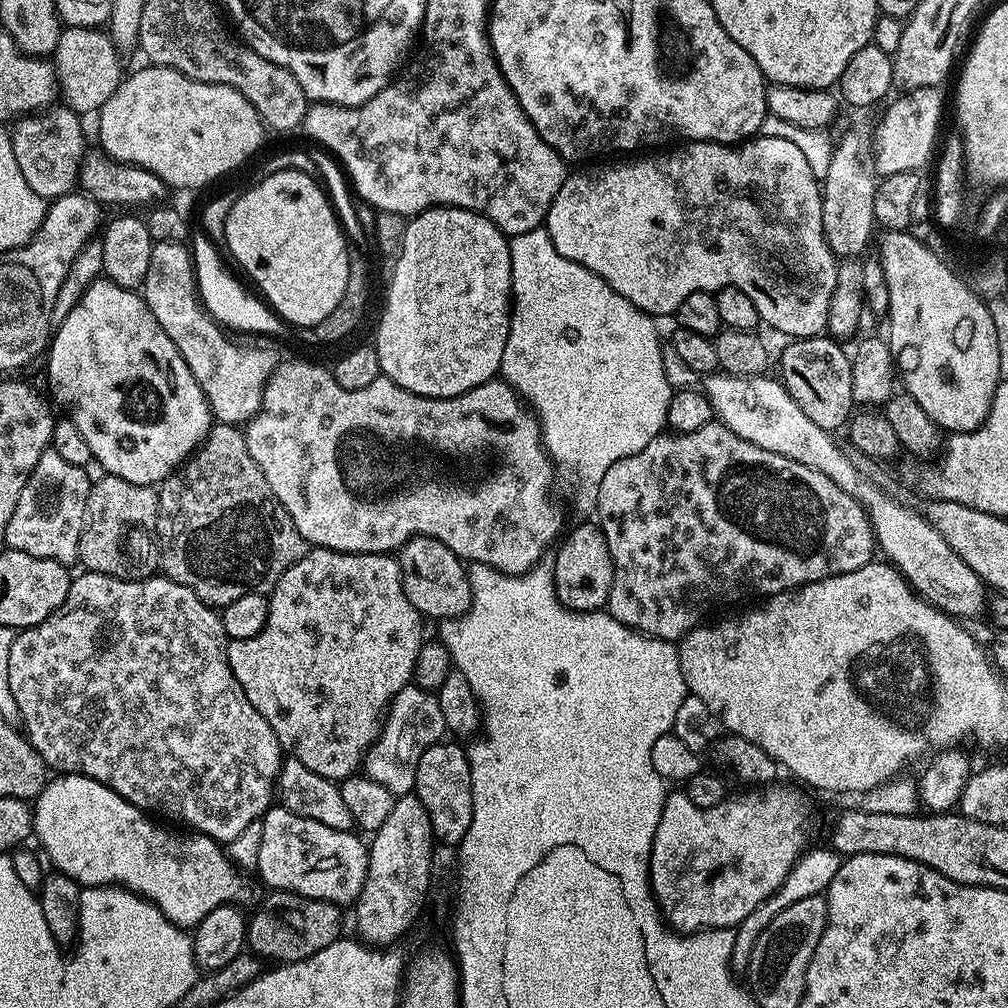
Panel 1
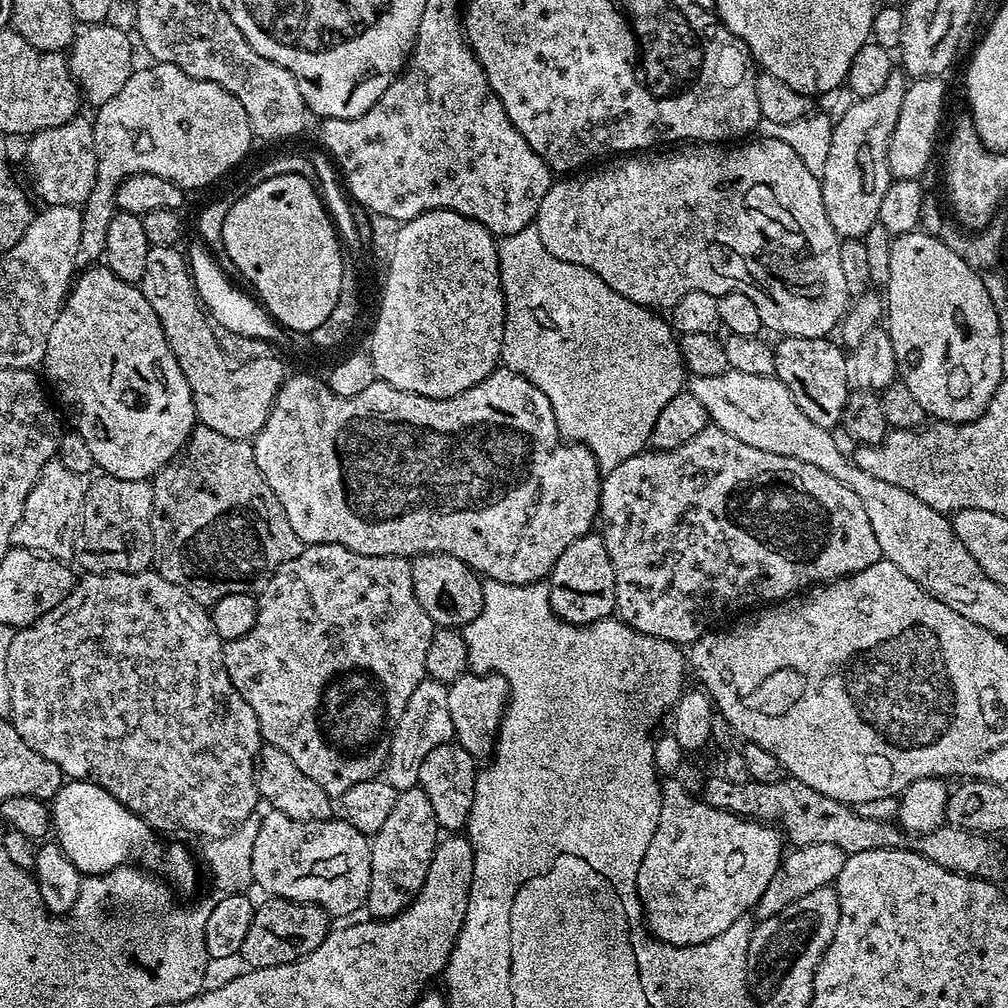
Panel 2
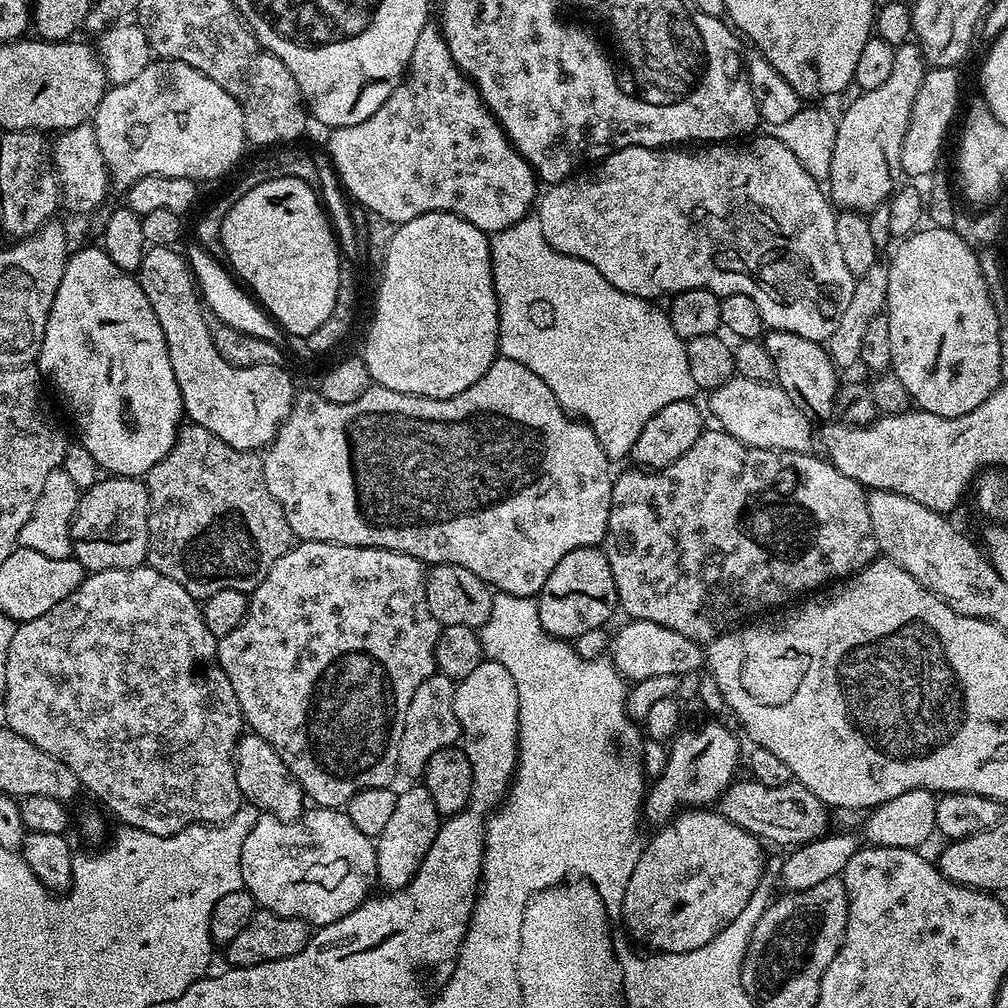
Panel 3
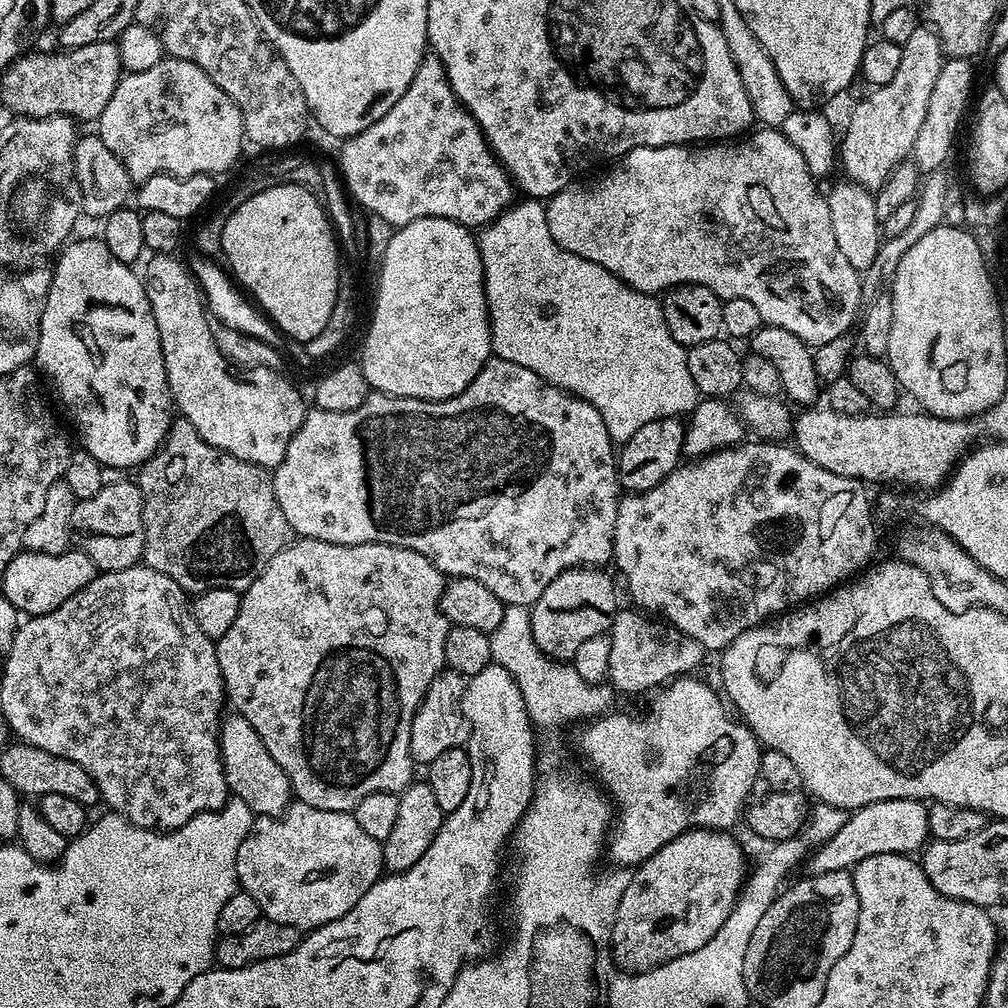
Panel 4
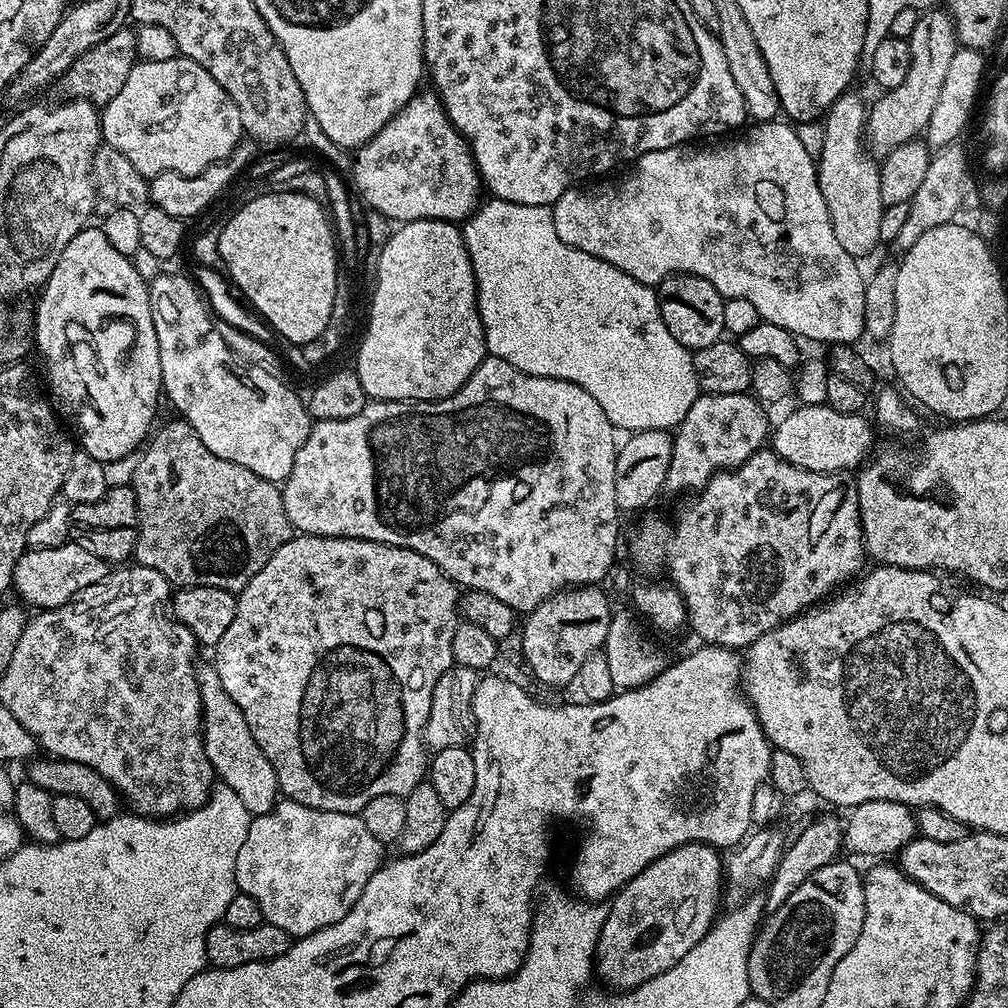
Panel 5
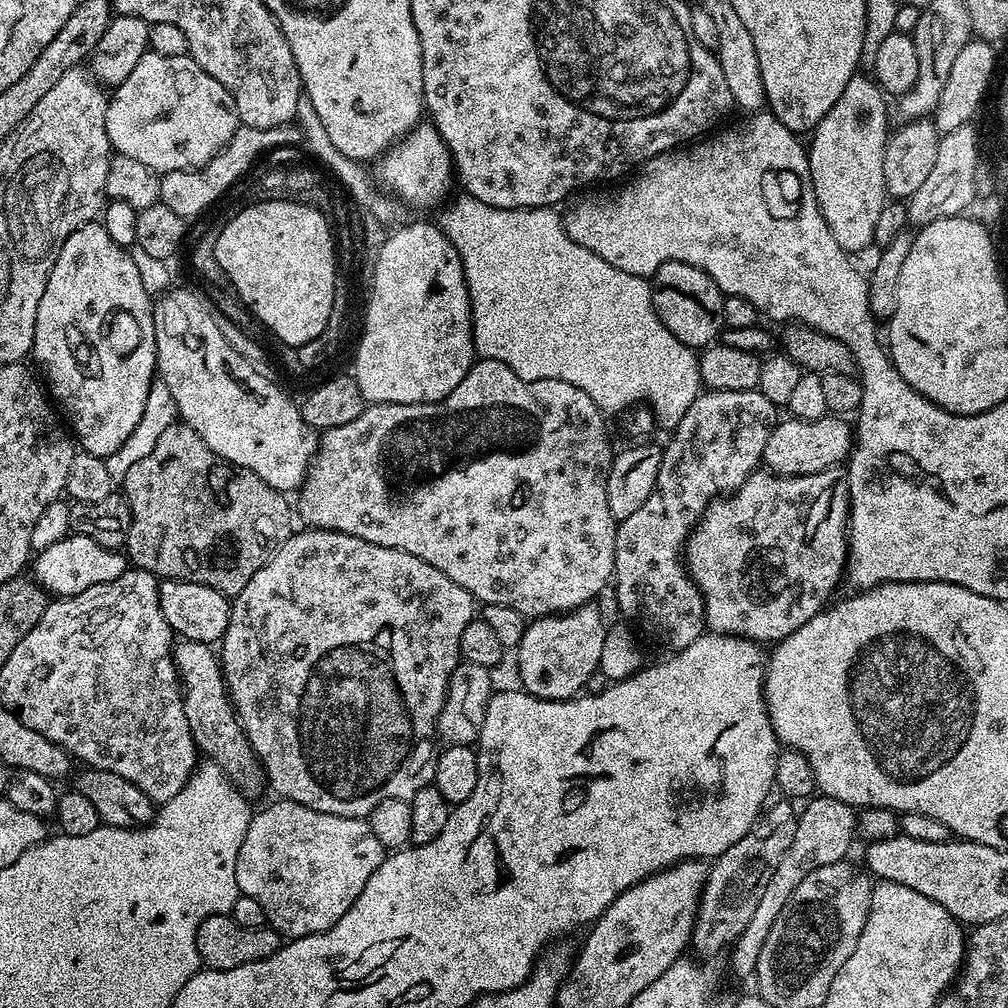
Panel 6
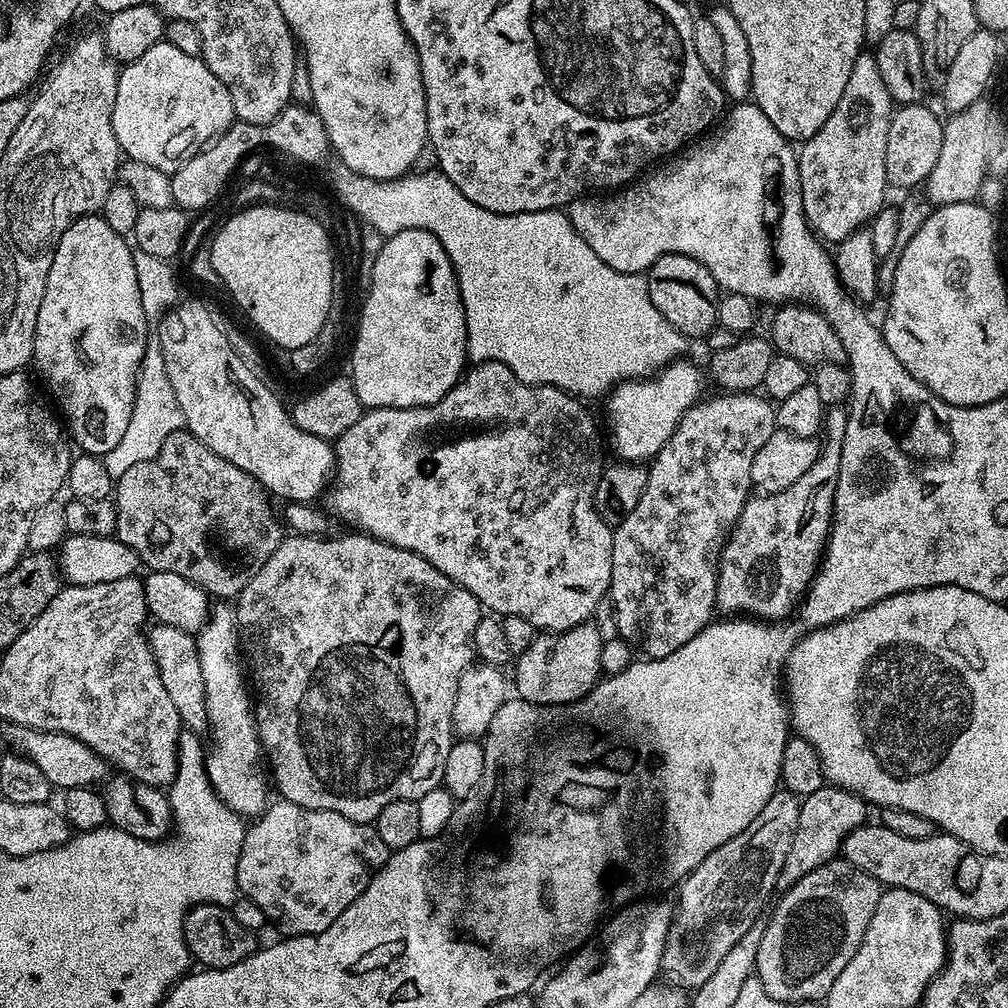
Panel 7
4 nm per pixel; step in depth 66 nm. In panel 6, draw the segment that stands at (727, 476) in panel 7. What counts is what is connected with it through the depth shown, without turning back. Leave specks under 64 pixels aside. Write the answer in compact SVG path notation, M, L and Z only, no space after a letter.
M756 388L750 390L701 391L696 401L682 414L676 427L671 429L668 444L663 445L662 466L658 466L658 482L650 490L650 498L630 518L616 525L614 542L614 588L616 584L616 604L625 616L625 621L636 620L636 624L652 632L656 640L669 644L672 650L690 646L699 636L705 635L704 599L698 586L692 581L682 559L688 535L696 528L696 523L704 517L704 511L713 500L736 492L750 473L761 467L766 438L770 438L777 423L777 405L770 402Z

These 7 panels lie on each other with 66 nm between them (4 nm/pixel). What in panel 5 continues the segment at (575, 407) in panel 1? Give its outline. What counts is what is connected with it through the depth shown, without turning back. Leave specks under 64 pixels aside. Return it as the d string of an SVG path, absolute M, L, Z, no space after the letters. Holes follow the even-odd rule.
M495 198L489 201L489 204L481 203L462 224L464 245L470 254L470 262L476 275L476 305L484 327L484 347L487 355L502 358L510 362L510 366L518 366L526 374L558 378L582 386L582 390L586 390L586 394L590 394L590 398L594 398L594 402L598 402L598 406L606 410L606 418L610 418L613 428L617 430L625 428L625 433L631 434L647 428L665 430L679 428L686 414L690 414L690 406L694 406L694 402L702 393L698 386L698 378L694 374L692 352L686 346L682 346L682 342L678 342L678 338L674 338L674 334L666 330L666 322L662 322L656 288L651 284L638 282L638 278L630 278L630 274L618 270L618 266L610 266L610 262L602 262L602 258L594 258L594 254L586 254L586 250L566 246L566 242L558 238L558 230L549 227L546 231L549 206L522 206L518 202L506 202ZM524 304L556 304L556 308L544 308L544 320L516 320L516 316L536 316L536 312L516 312L516 308L524 308Z

